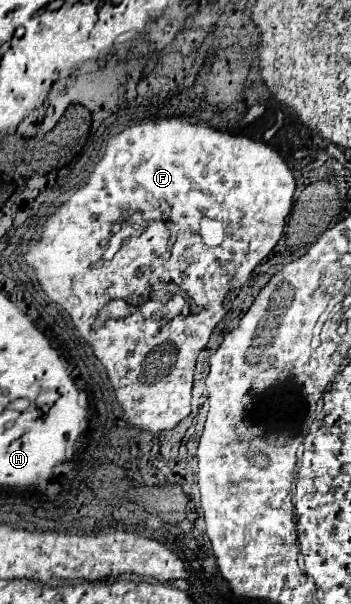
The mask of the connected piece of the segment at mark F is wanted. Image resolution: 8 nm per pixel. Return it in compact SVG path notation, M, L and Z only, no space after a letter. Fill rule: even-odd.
M148 121L112 135L88 183L46 219L42 235L26 253L24 263L34 269L48 299L70 313L74 327L104 365L130 427L156 435L190 415L196 357L214 327L230 311L232 299L250 279L254 267L282 237L286 217L292 211L294 189L296 181L284 157L262 141L222 133L206 123ZM134 213L142 213L142 219L152 227L140 237L124 241L116 257L104 261L102 235L112 231L112 221ZM114 299L130 305L130 313L118 319L110 317L104 323L98 321L102 307Z

